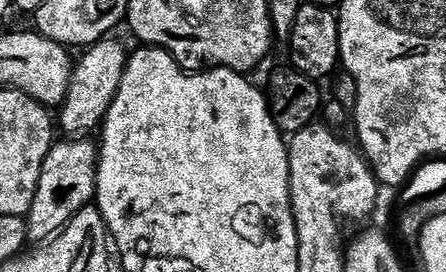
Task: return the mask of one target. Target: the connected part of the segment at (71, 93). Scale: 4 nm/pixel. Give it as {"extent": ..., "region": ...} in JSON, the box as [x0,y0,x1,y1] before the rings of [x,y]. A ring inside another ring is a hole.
{"extent":[60,38,128,134],"region":[[[114,38],[99,40],[97,44],[91,44],[81,53],[82,57],[77,57],[74,68],[74,76],[70,80],[70,89],[66,95],[65,102],[60,106],[62,112],[62,124],[60,120],[60,128],[66,134],[90,134],[90,131],[97,129],[103,123],[108,114],[108,110],[112,106],[112,102],[116,98],[116,94],[120,90],[120,82],[124,78],[126,63],[128,61],[127,49],[122,49],[120,45],[114,41]]]}

